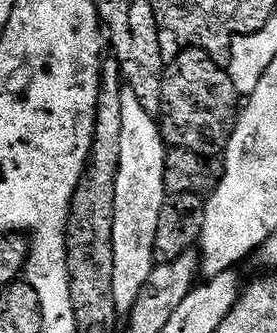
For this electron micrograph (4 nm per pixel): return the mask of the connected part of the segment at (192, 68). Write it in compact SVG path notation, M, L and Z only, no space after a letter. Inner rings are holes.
M189 47L174 62L167 64L162 79L162 113L174 125L161 126L163 138L170 147L187 149L207 159L225 154L226 144L240 112L240 94L229 72L217 65L215 58L202 49Z

